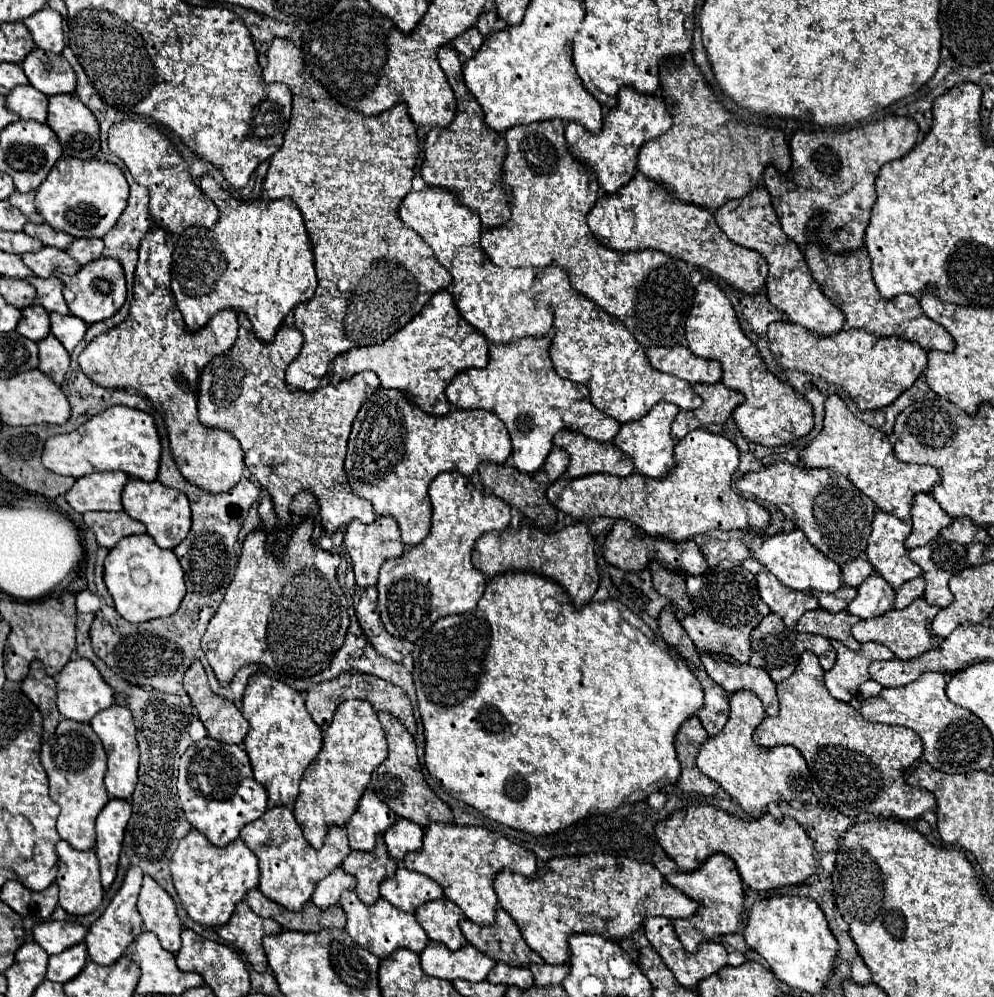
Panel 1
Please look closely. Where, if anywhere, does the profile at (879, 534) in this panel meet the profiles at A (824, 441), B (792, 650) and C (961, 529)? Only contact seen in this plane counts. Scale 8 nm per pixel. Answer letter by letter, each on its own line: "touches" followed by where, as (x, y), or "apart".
A: touches (894, 515)
B: apart
C: apart

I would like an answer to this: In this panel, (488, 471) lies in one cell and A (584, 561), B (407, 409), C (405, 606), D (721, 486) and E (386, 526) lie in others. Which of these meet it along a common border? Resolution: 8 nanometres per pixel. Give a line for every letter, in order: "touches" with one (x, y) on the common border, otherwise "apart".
A: touches (538, 527)
B: touches (491, 463)
C: touches (496, 496)
D: touches (547, 497)
E: apart

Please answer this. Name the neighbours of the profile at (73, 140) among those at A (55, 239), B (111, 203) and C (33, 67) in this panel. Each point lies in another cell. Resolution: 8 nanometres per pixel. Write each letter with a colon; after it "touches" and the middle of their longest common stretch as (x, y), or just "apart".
A: apart
B: touches (78, 158)
C: touches (61, 93)

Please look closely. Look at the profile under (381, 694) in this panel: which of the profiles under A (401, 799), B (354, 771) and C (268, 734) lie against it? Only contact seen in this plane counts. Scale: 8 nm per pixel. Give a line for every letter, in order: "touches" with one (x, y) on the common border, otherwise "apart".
A: touches (397, 720)
B: touches (348, 700)
C: touches (310, 714)

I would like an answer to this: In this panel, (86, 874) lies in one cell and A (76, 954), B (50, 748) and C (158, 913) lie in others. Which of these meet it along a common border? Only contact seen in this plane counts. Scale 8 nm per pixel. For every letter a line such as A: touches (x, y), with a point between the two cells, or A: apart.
A: apart
B: touches (76, 848)
C: apart

